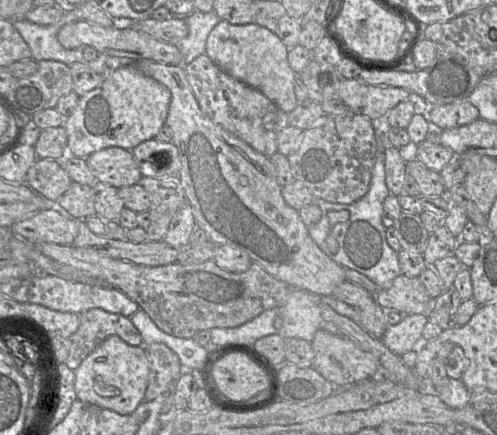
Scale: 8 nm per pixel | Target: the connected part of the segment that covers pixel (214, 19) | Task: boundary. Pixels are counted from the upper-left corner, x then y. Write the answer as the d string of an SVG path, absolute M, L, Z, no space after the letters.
M197 11L185 19L188 34L175 44L183 56L183 65L189 64L196 57L205 53L208 35L219 21L219 17L213 11Z

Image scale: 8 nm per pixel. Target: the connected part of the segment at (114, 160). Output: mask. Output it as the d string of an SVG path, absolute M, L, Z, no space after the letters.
M108 147L85 158L98 181L119 189L138 184L143 177L132 152L120 147Z

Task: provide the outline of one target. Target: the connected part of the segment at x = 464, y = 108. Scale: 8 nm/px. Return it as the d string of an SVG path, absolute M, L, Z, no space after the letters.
M469 101L431 106L429 110L429 123L439 130L460 128L479 118L478 109Z

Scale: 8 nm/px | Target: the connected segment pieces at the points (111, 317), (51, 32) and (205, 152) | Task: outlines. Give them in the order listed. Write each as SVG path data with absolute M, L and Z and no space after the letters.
M92 308L79 314L79 327L69 339L69 354L64 362L75 371L81 362L107 337L119 336L131 346L142 346L142 337L130 317Z
M73 11L64 12L60 20L50 25L39 25L24 19L11 20L14 27L28 44L32 58L36 61L55 60L71 65L83 62L83 49L64 48L57 39L60 28L66 24L79 20Z
M142 59L134 66L146 76L164 85L170 92L165 126L172 134L172 143L180 154L180 182L190 205L196 226L201 228L208 241L217 245L230 245L245 251L253 263L262 266L270 275L284 282L290 289L301 289L319 296L333 296L335 288L345 279L345 268L329 258L314 242L308 227L297 210L283 199L269 157L259 153L205 116L190 88L186 70L182 65L169 65Z

